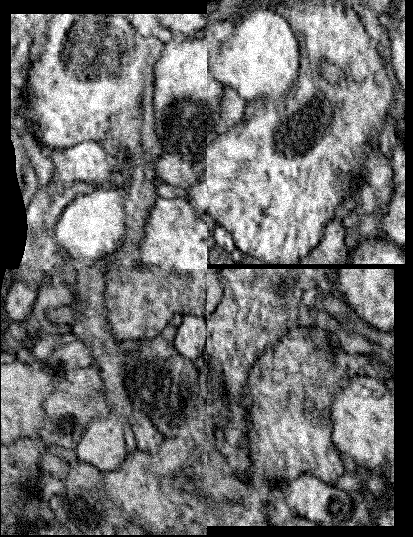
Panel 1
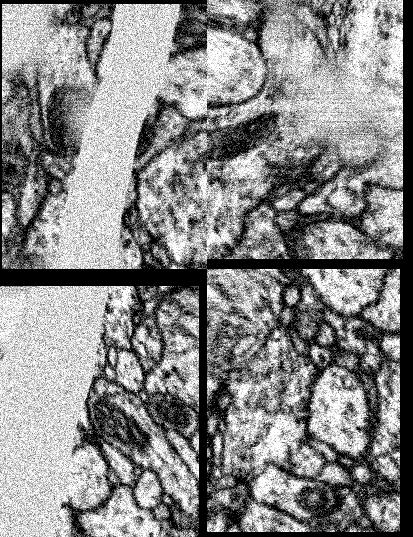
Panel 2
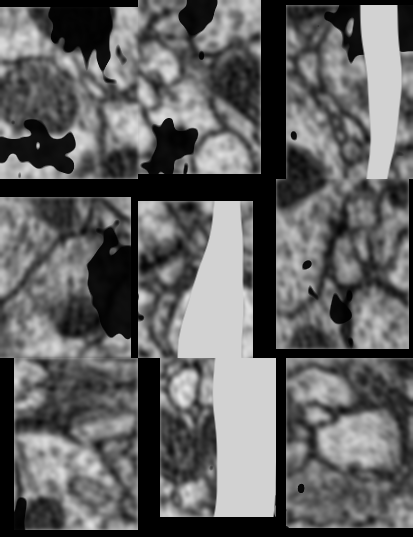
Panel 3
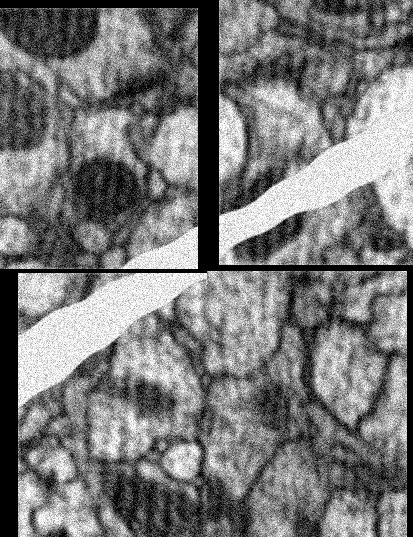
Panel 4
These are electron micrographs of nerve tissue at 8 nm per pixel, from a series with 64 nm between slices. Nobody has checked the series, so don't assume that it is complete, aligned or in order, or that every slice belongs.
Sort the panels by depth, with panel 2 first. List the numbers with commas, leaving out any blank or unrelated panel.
2, 1, 4, 3

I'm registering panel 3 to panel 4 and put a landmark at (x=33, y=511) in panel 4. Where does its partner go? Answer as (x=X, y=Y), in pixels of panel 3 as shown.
(x=145, y=112)

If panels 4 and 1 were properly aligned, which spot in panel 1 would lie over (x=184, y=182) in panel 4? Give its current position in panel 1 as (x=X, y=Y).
(x=263, y=98)

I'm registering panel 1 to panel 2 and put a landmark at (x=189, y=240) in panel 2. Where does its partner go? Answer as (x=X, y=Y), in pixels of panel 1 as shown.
(x=257, y=231)

